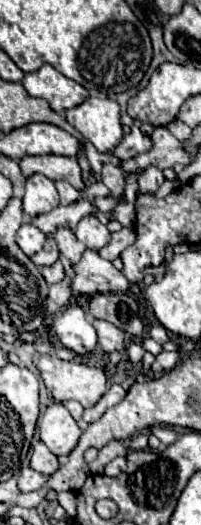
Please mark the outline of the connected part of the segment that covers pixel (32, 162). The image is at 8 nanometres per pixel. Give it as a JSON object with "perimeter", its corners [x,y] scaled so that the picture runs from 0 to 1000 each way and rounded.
{"perimeter":[[[119,297],[100,305],[100,320],[119,335],[159,335],[169,328],[219,331],[249,343],[338,343],[368,358],[408,362],[408,328],[388,316],[388,297]]]}

